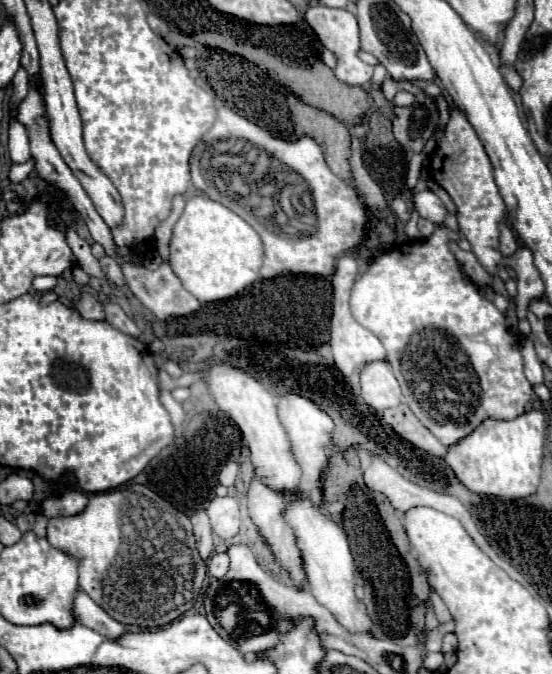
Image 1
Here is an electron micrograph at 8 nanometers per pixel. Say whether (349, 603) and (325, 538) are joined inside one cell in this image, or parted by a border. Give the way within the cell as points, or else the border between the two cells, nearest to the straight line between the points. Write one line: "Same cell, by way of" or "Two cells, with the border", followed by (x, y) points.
Same cell, by way of (332, 571)

